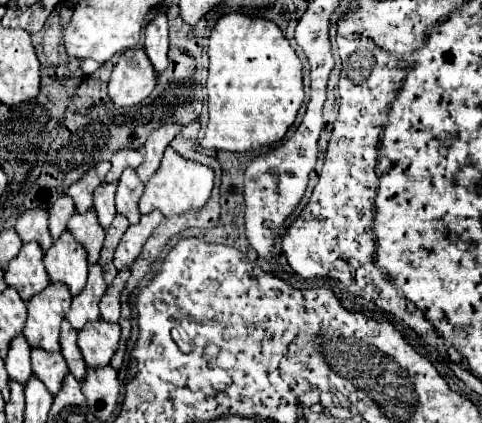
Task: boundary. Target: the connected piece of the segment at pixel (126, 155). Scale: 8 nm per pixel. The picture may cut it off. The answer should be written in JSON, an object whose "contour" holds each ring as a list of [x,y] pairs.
{"contour":[[[121,149],[121,151],[117,151],[117,155],[113,155],[113,159],[111,159],[111,171],[105,177],[105,183],[117,181],[121,177],[121,173],[123,173],[125,167],[137,169],[141,163],[143,163],[143,155],[139,151],[133,151],[133,149]]]}

